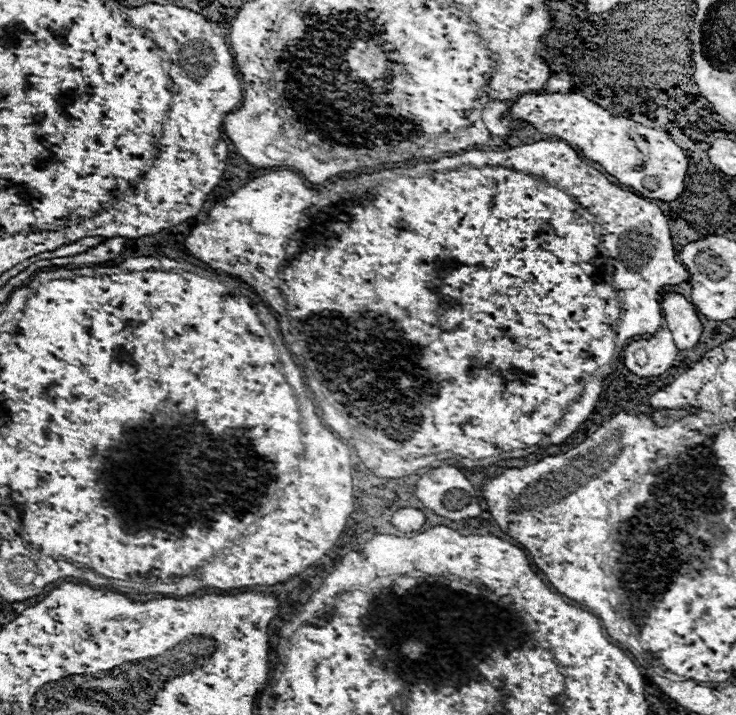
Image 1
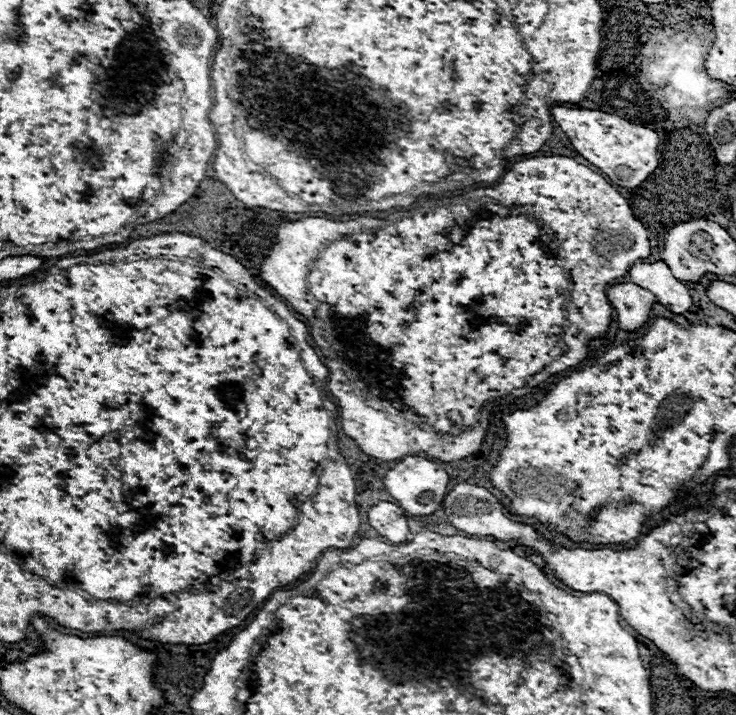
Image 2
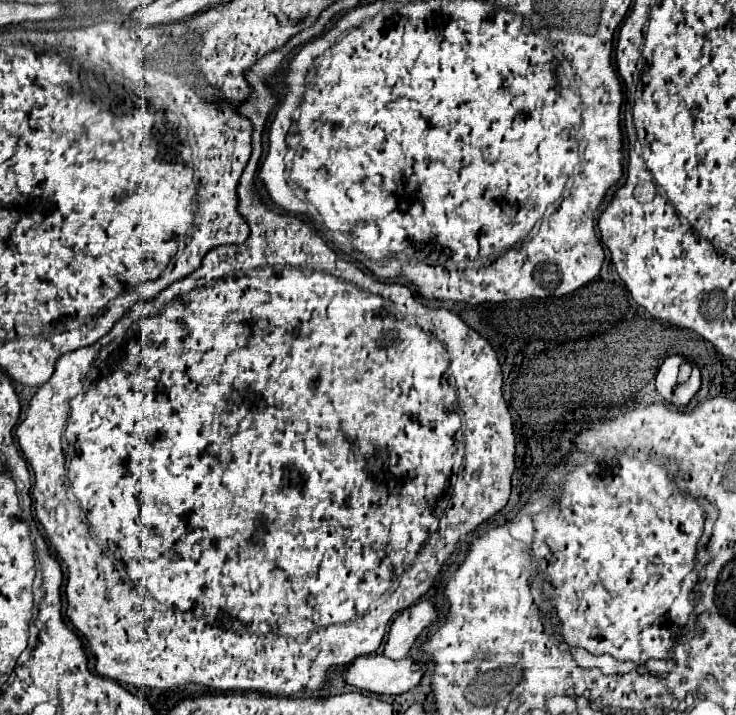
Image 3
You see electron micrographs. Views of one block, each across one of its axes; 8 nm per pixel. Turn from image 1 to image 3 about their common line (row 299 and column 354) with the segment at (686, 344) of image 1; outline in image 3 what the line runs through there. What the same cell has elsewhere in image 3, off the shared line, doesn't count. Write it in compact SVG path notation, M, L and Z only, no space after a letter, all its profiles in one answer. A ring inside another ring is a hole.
M368 654L346 670L346 682L374 694L402 694L422 680L426 668L428 664L414 662L410 656L392 660L386 654Z

